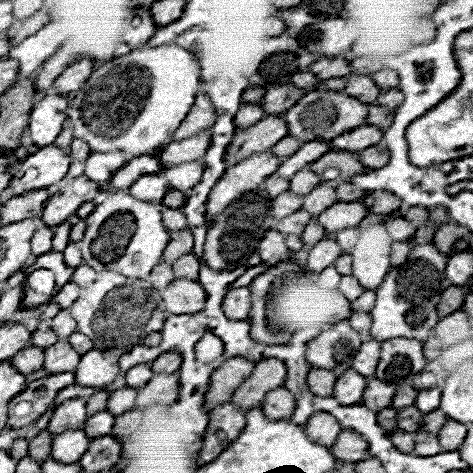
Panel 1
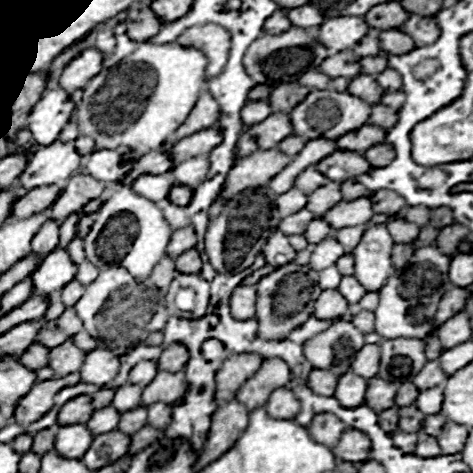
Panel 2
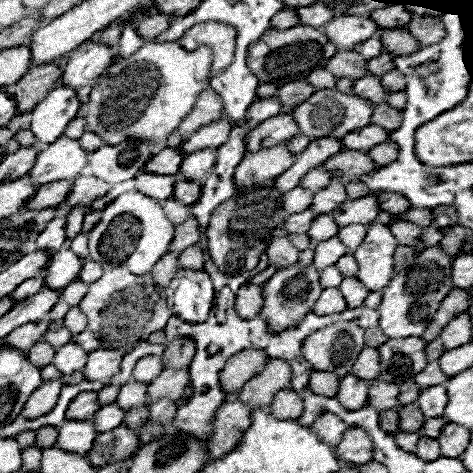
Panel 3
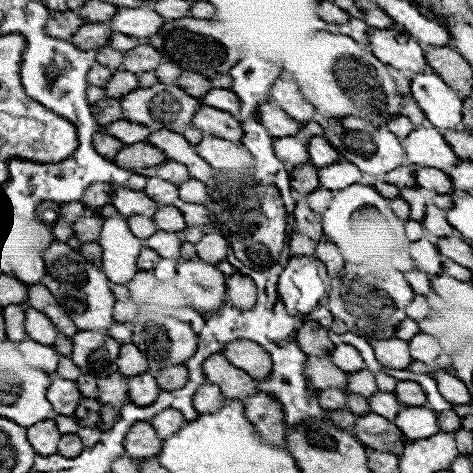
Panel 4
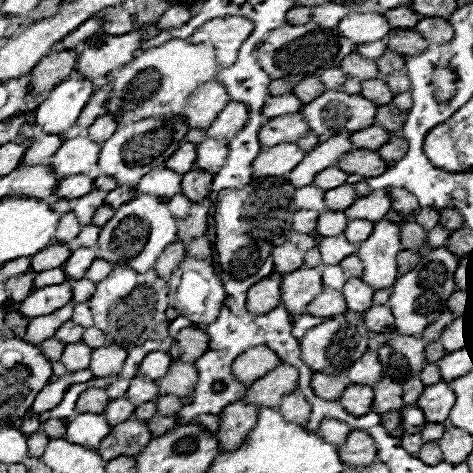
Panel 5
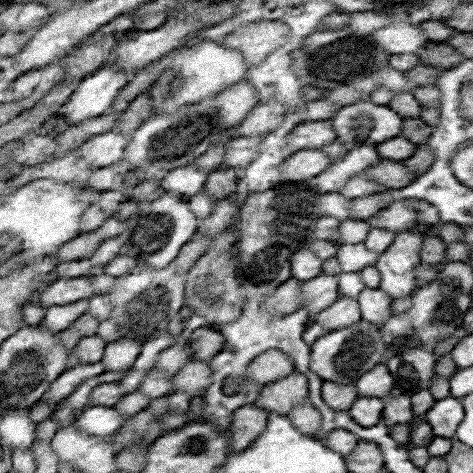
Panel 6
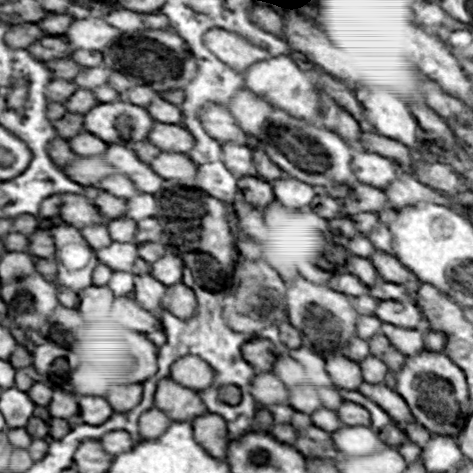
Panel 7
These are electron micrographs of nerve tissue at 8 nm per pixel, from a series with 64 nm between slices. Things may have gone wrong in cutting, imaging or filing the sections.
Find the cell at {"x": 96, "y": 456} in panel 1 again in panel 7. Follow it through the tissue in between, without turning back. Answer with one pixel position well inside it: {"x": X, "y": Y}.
{"x": 312, "y": 441}

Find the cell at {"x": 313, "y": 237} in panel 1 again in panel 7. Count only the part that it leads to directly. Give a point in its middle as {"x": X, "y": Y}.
{"x": 122, "y": 231}

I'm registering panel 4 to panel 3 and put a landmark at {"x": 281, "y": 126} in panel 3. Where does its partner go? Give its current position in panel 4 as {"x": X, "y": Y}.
{"x": 214, "y": 119}

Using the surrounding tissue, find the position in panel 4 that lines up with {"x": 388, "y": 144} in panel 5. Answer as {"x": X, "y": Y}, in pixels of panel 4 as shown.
{"x": 107, "y": 138}

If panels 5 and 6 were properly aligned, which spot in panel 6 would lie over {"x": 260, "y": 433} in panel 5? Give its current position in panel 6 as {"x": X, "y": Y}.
{"x": 266, "y": 437}

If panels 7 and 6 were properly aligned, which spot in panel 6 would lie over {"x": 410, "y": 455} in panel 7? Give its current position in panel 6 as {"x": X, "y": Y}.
{"x": 48, "y": 430}

